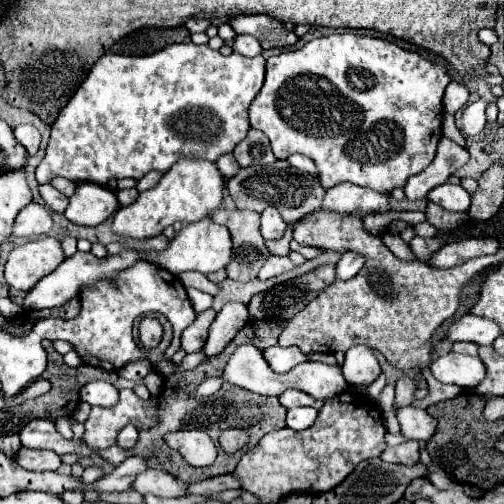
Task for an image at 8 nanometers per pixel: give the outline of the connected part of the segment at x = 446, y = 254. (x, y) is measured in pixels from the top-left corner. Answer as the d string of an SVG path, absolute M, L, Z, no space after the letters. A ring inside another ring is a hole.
M469 238L469 240L459 240L453 244L445 244L439 248L431 260L429 266L433 268L453 268L459 266L471 258L483 256L483 254L493 254L499 250L499 242L493 238Z

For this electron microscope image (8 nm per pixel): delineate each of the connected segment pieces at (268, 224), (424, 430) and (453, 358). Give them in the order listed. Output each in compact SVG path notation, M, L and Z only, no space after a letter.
M265 208L261 212L261 234L265 240L279 240L283 238L287 230L287 224L283 222L281 214L277 212L277 208Z
M405 406L399 408L397 420L401 424L401 434L409 440L429 440L437 430L437 420L429 416L425 410Z
M449 352L431 362L433 376L443 384L455 384L461 388L475 388L483 376L485 368L477 356L465 356Z

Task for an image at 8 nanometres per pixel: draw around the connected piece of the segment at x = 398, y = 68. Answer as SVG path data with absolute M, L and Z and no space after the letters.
M333 34L333 36L323 36L317 40L307 42L303 48L293 50L293 52L283 52L277 56L271 56L267 60L265 66L265 84L259 92L259 96L253 100L251 108L249 108L249 120L251 120L251 128L263 130L267 134L267 138L271 140L271 148L273 154L279 160L287 160L291 154L305 154L309 156L317 170L319 170L319 178L323 180L325 188L331 188L333 184L339 182L353 182L357 186L367 186L375 192L381 194L389 194L393 188L403 188L409 180L409 176L419 174L421 170L425 170L433 158L435 158L435 148L439 142L439 130L441 130L441 120L443 120L443 92L445 86L451 82L451 74L445 66L431 62L429 58L417 54L417 52L409 52L405 48L401 48L395 42L389 42L385 38L375 38L375 36L363 36L363 34Z

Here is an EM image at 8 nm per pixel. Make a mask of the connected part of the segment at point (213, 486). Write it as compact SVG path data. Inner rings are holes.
M231 472L231 474L223 474L223 476L215 476L203 482L195 482L189 484L189 494L197 494L197 496L211 496L229 488L241 488L241 480Z

